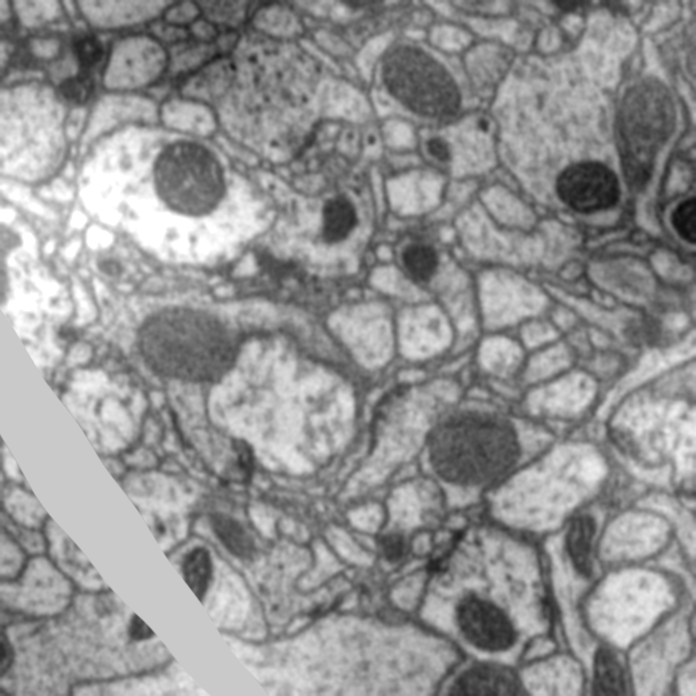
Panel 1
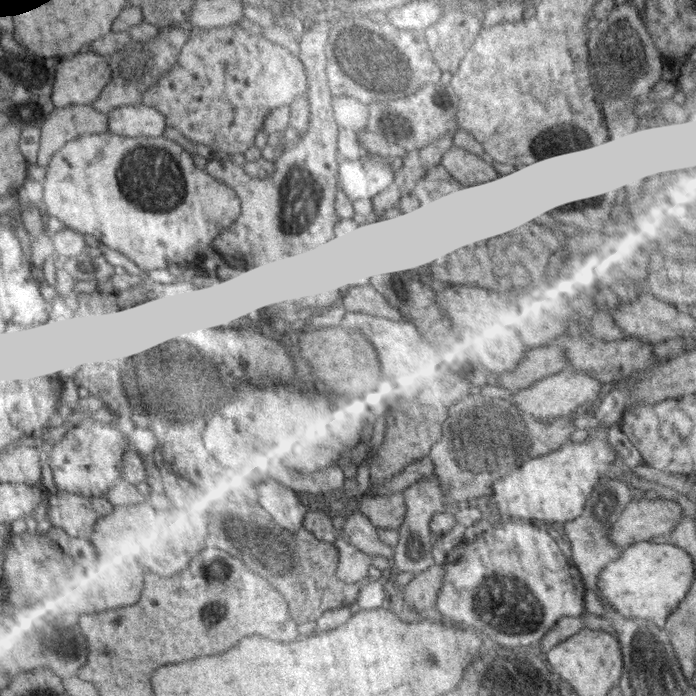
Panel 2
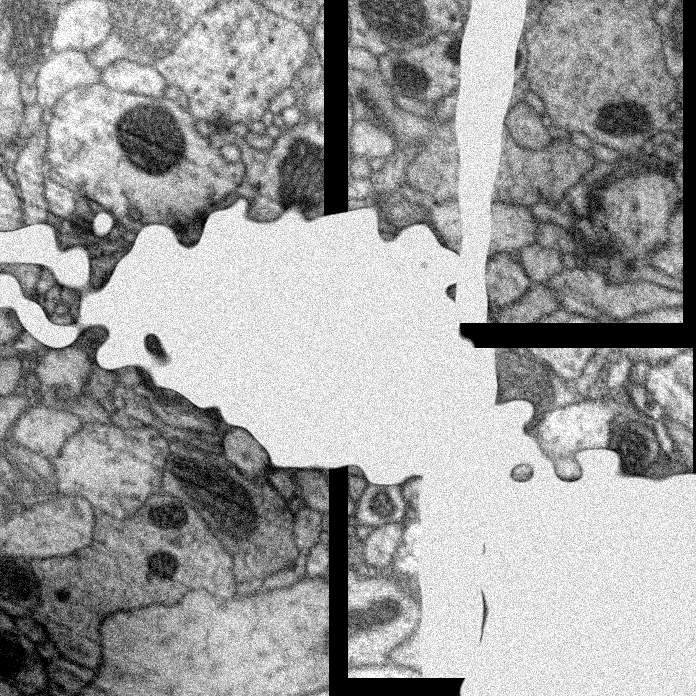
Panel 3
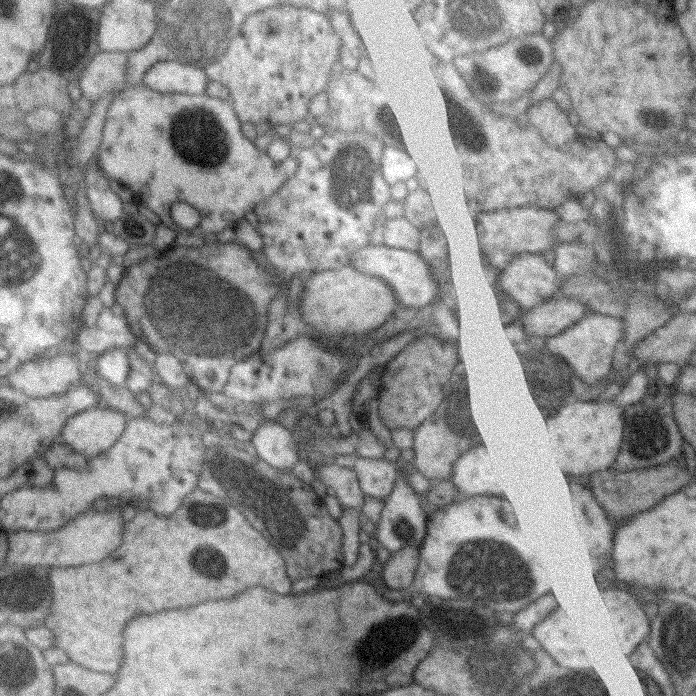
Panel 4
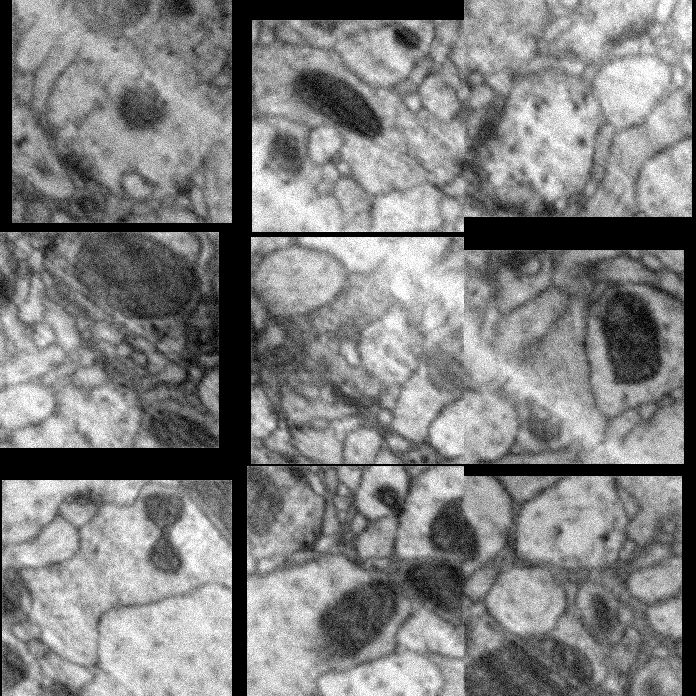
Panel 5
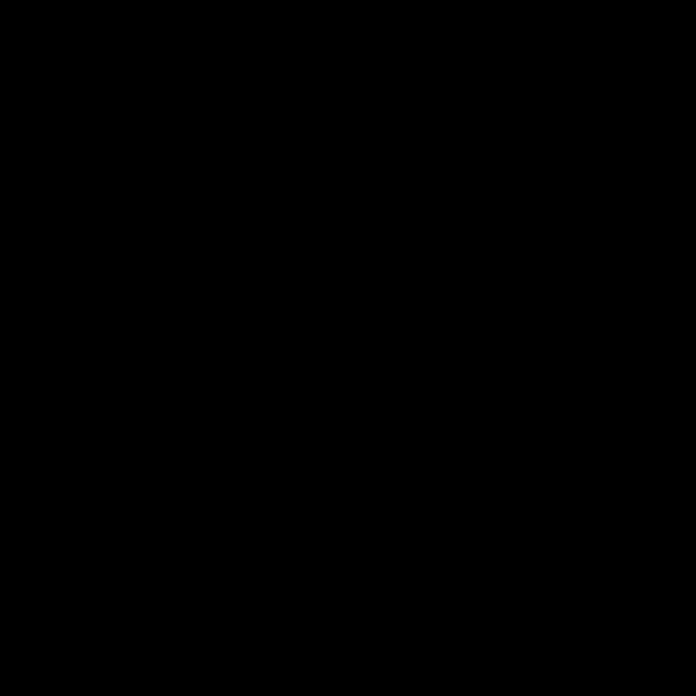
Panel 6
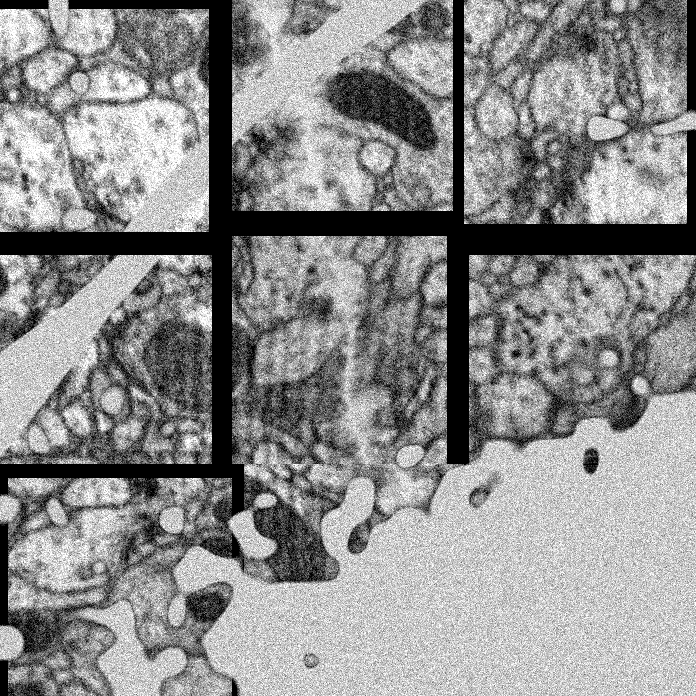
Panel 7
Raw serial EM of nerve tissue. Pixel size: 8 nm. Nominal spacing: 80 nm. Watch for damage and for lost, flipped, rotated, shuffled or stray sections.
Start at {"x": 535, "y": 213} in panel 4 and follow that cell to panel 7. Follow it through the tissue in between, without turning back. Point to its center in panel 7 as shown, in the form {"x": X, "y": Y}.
{"x": 419, "y": 251}

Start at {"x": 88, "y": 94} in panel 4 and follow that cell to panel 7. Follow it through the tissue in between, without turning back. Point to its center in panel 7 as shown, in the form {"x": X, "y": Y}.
{"x": 42, "y": 74}

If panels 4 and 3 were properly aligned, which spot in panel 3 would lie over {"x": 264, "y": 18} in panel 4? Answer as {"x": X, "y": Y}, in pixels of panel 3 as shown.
{"x": 218, "y": 19}

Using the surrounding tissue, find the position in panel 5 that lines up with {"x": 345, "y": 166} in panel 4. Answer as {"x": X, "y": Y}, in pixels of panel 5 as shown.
{"x": 280, "y": 145}

